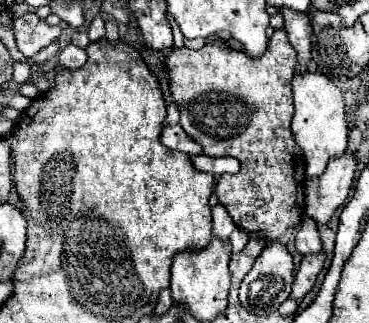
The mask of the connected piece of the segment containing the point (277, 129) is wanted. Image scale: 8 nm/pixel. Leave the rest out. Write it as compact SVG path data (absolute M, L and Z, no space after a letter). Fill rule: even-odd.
M276 30L268 42L268 50L262 58L248 58L244 52L232 50L222 42L206 44L200 50L172 50L170 56L164 58L168 84L174 102L180 110L180 124L184 132L200 142L204 154L214 156L232 156L240 160L238 174L224 174L216 184L216 194L220 204L228 210L234 224L250 234L258 234L268 240L268 244L280 240L280 236L300 224L300 216L304 214L304 156L296 146L290 120L294 114L292 100L292 78L296 68L296 52L288 42L284 30Z

